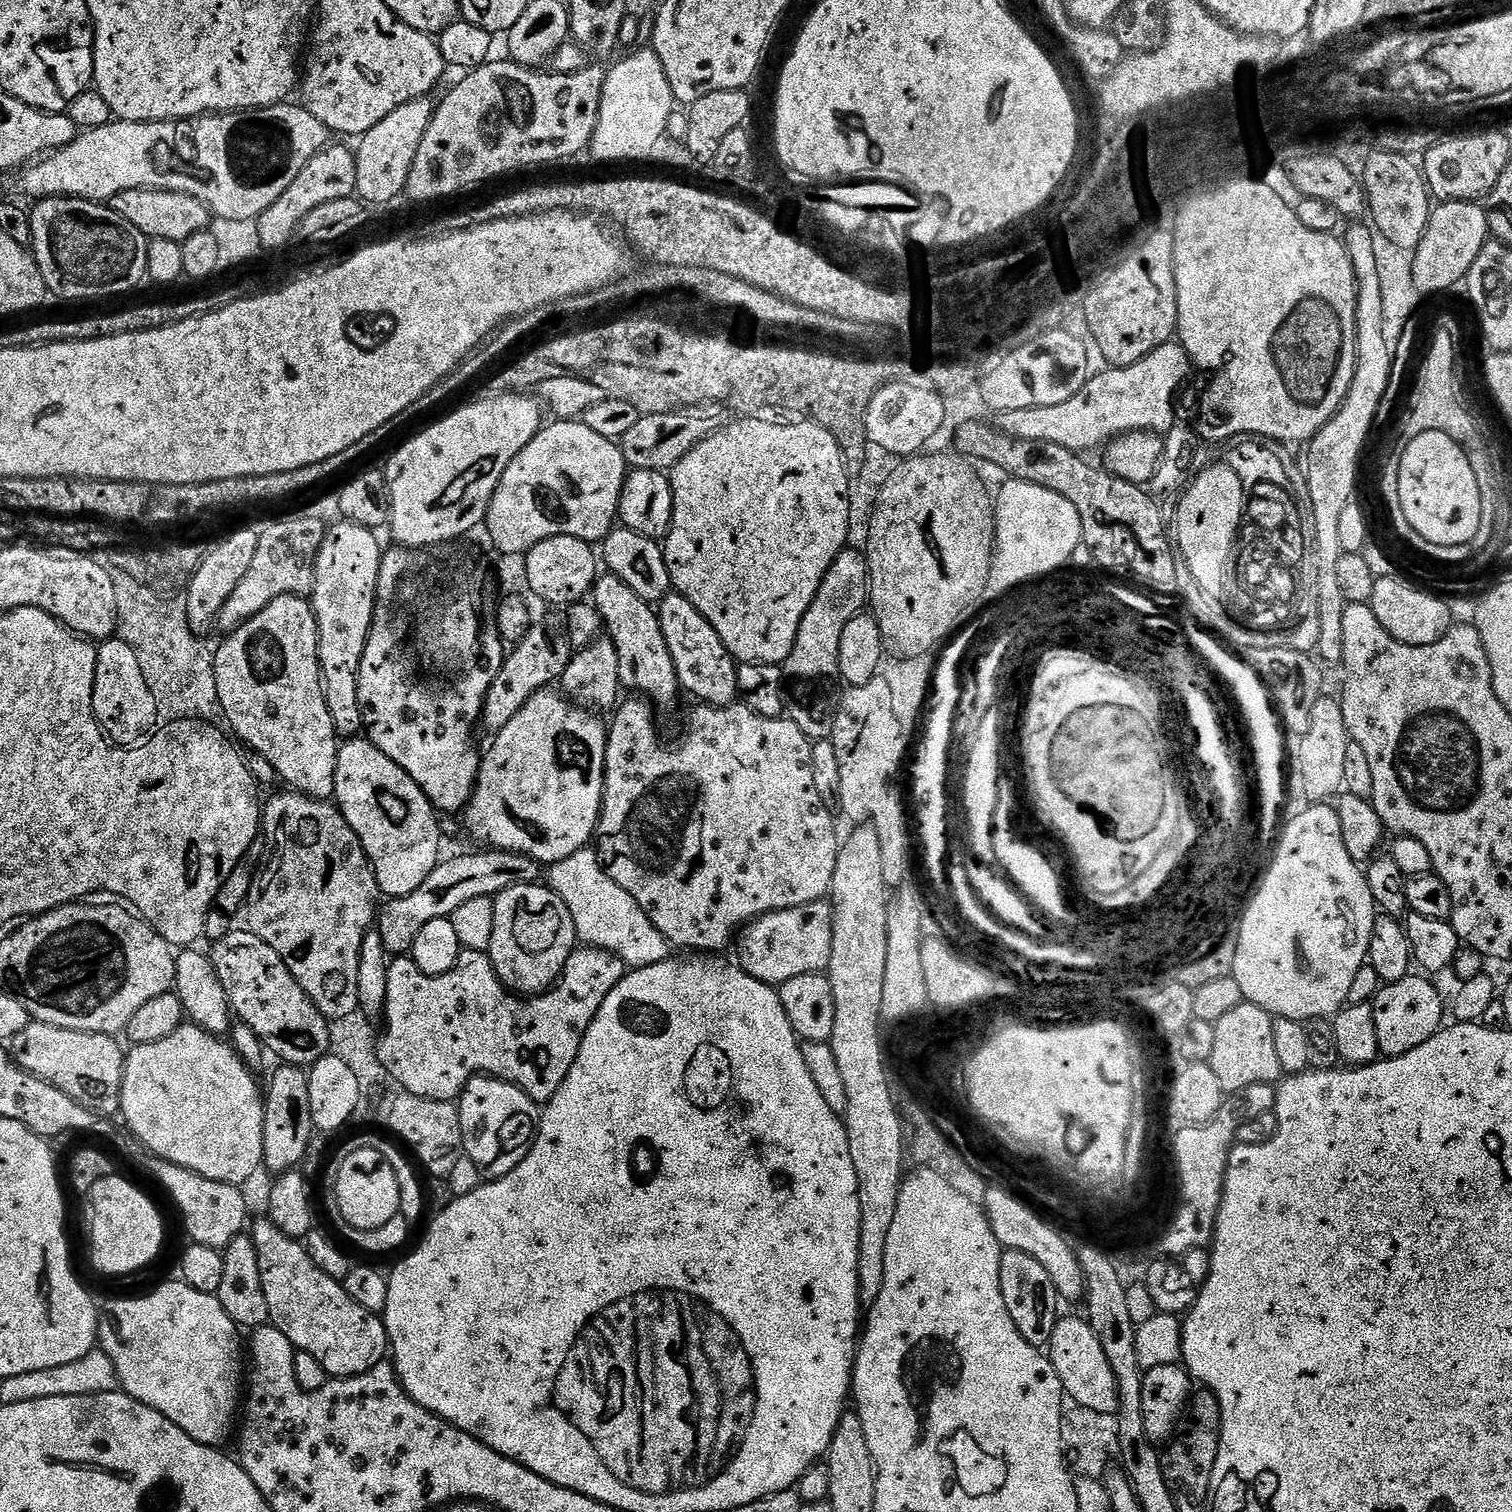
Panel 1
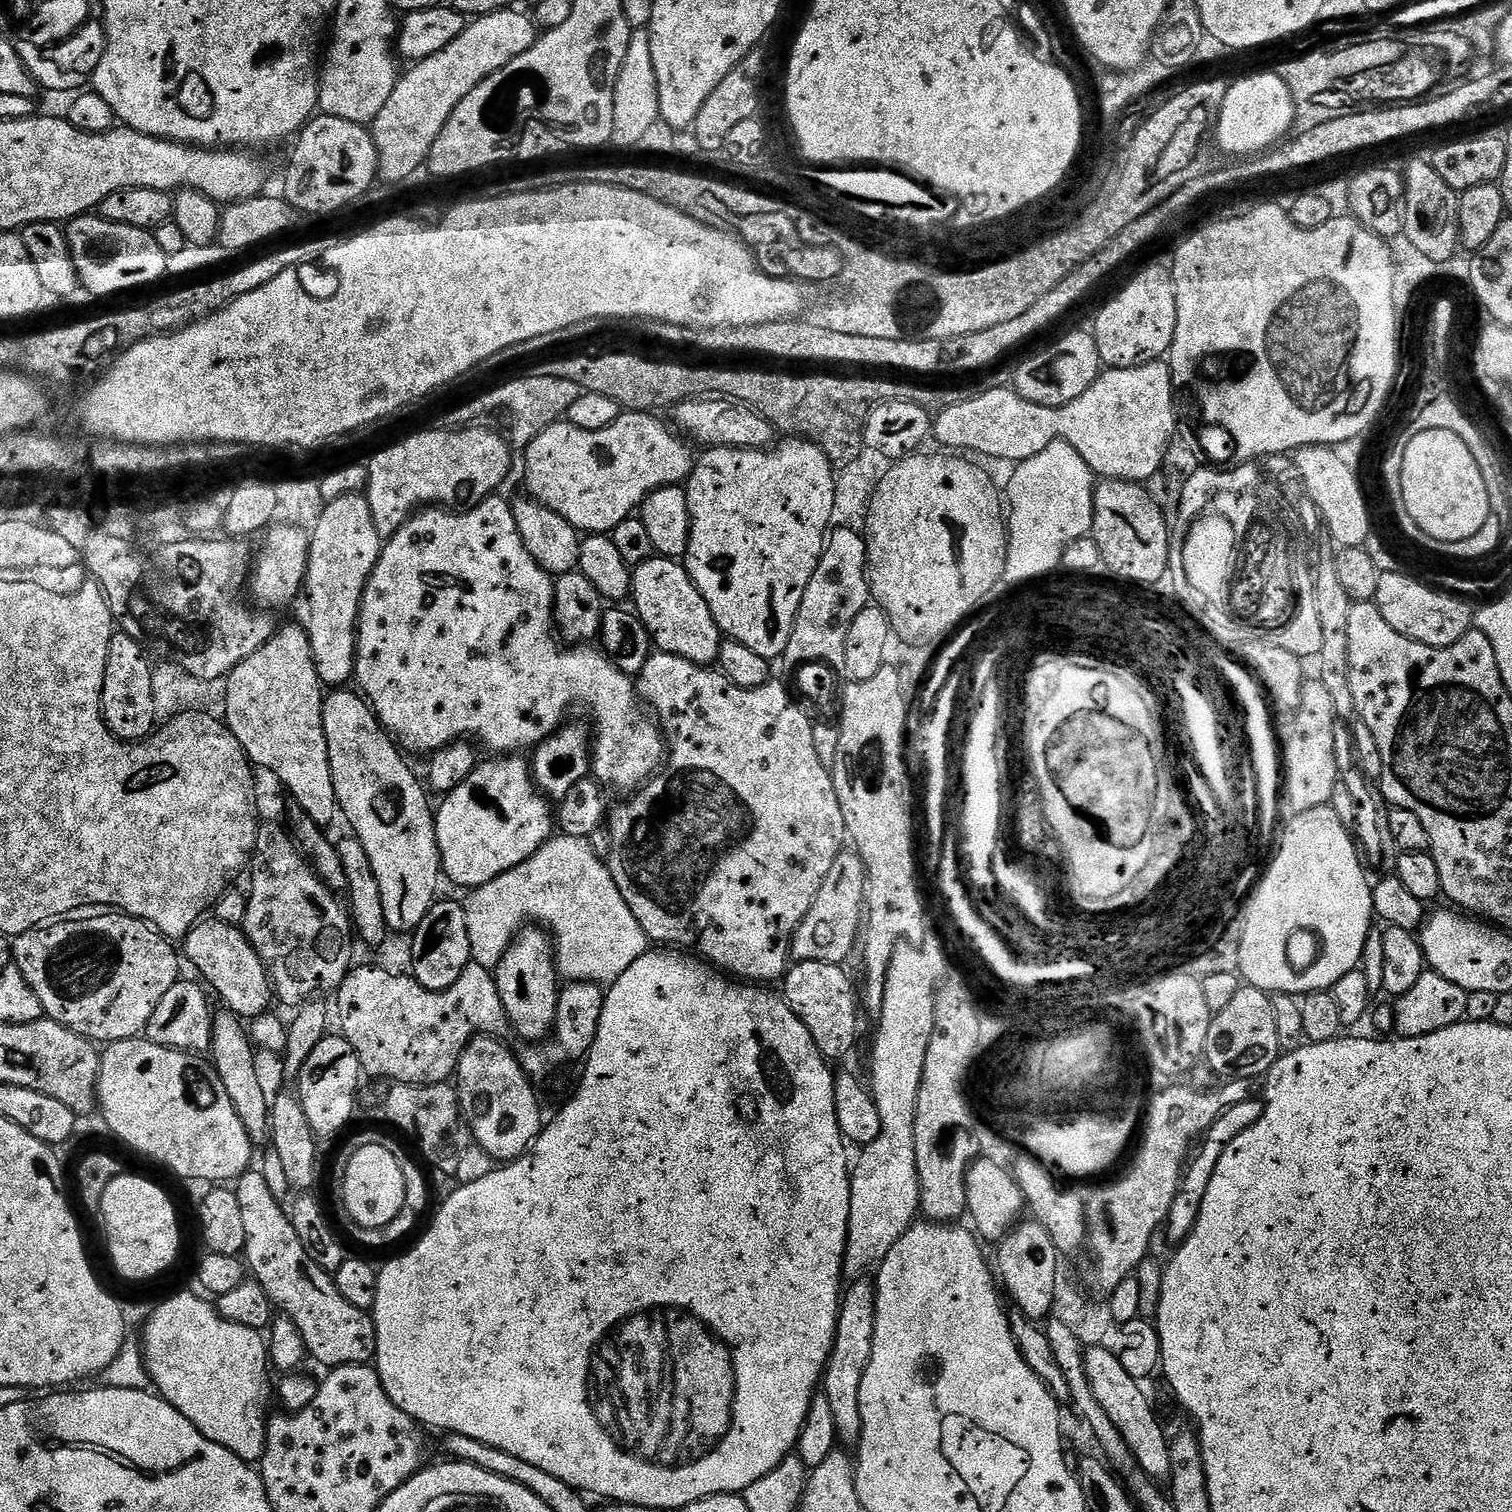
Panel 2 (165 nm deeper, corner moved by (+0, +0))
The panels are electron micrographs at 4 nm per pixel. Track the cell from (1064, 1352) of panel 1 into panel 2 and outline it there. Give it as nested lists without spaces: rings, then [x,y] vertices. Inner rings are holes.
[[[1084,1348],[1086,1377],[1099,1405],[1106,1410],[1107,1417],[1114,1422],[1126,1446],[1136,1457],[1140,1470],[1155,1482],[1164,1482],[1170,1476],[1169,1437],[1164,1437],[1164,1428],[1158,1417],[1152,1413],[1152,1404],[1143,1392],[1141,1381],[1126,1374],[1119,1355],[1110,1350],[1100,1348]]]

